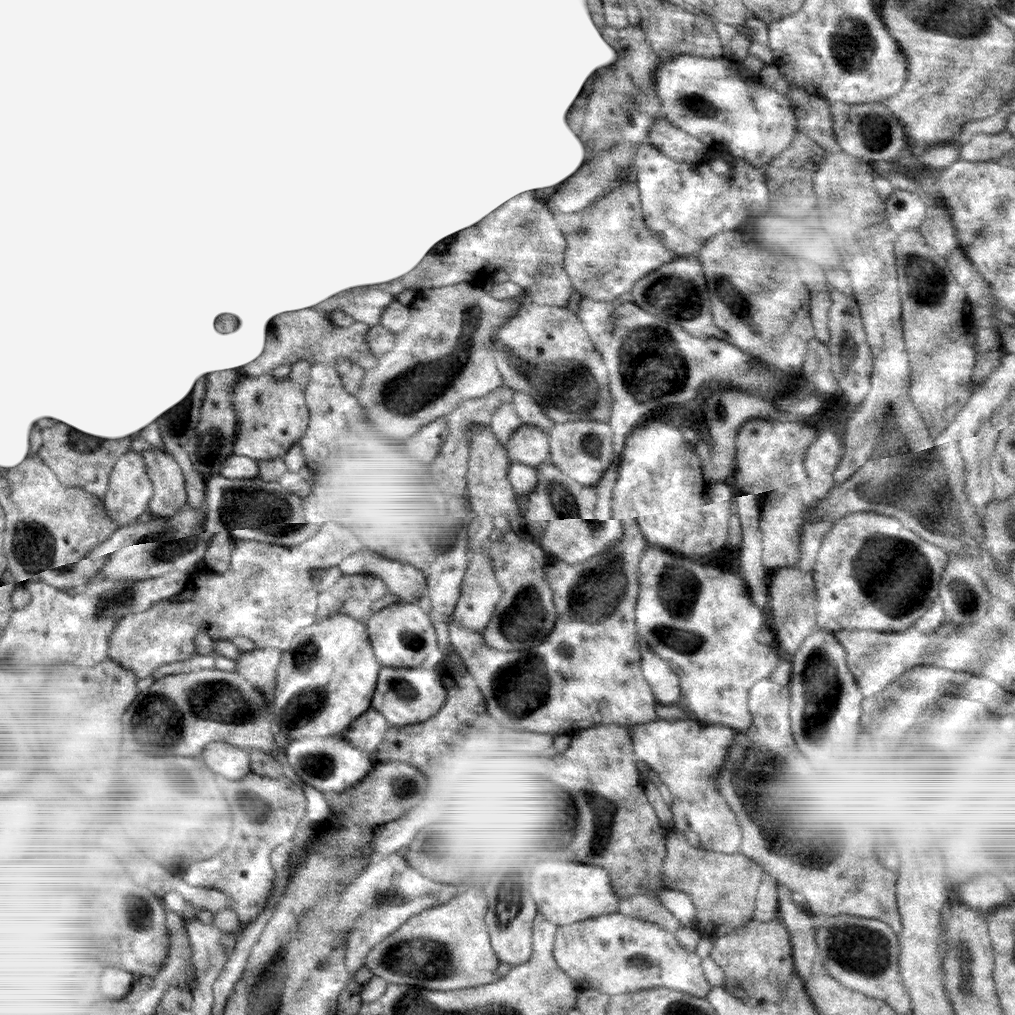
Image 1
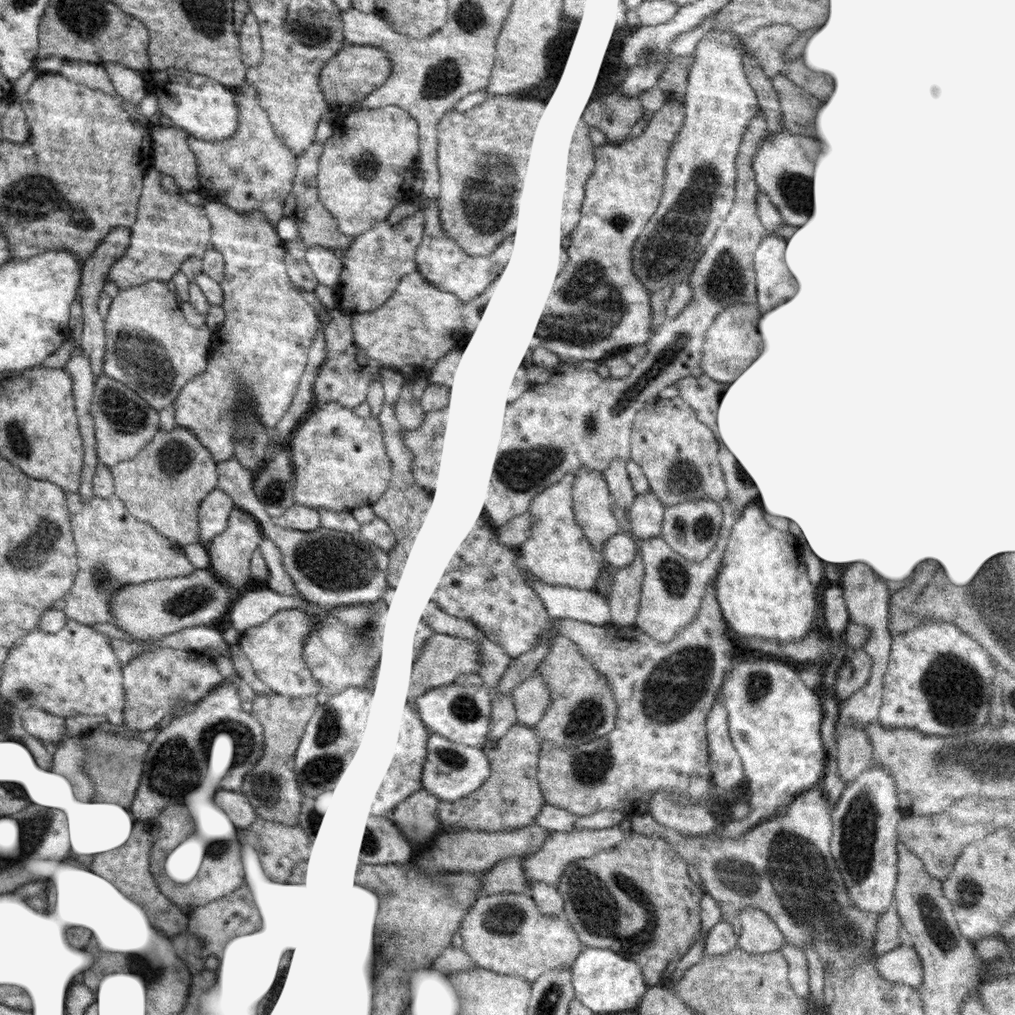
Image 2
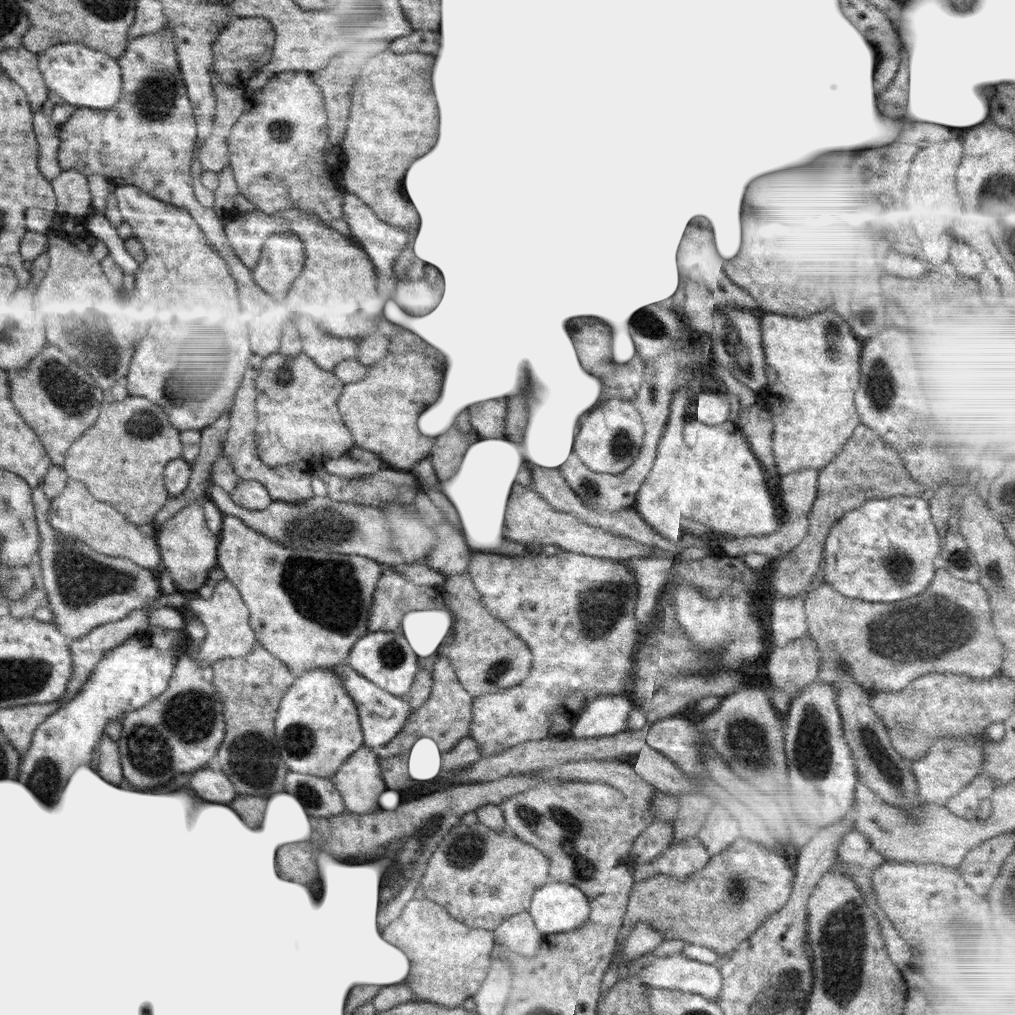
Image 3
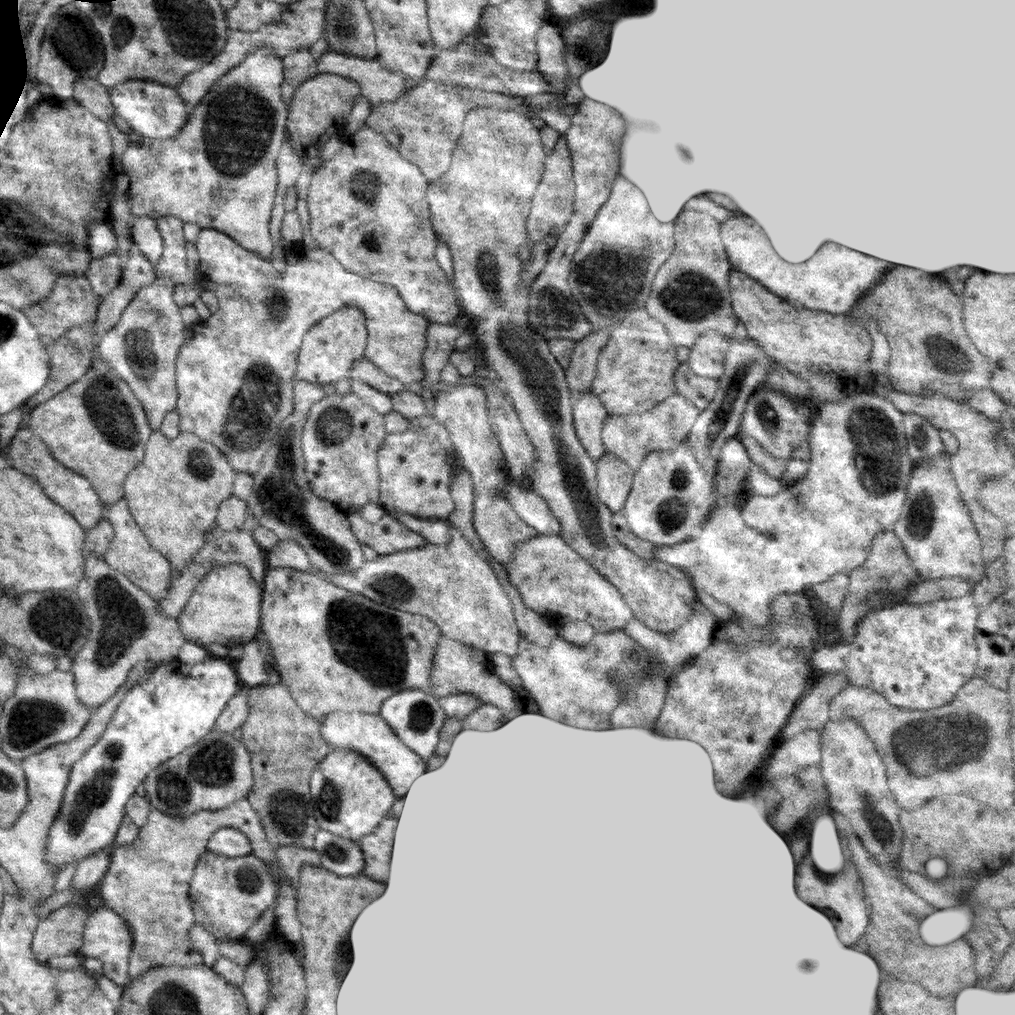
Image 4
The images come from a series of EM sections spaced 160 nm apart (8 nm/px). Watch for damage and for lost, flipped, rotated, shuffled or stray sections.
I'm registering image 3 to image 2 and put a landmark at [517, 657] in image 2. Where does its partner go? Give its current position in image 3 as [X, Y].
[440, 594]

